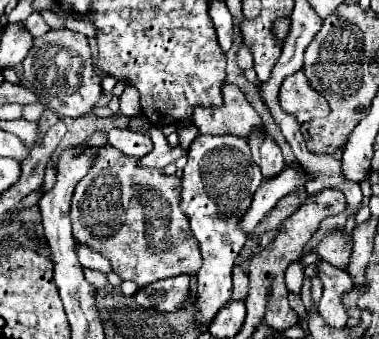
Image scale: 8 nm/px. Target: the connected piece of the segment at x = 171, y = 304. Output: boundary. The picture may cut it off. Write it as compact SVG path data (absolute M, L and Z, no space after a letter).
M188 275L168 277L154 281L152 285L138 289L134 301L142 307L152 307L160 311L178 311L188 301Z

